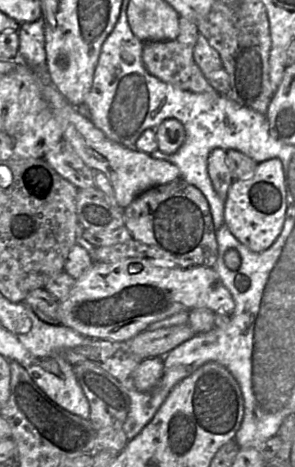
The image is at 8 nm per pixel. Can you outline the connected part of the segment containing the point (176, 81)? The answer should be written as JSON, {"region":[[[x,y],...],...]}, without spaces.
{"region":[[[180,18],[179,35],[172,41],[145,42],[142,50],[142,61],[146,70],[159,80],[179,89],[192,93],[218,94],[206,80],[205,75],[193,58],[194,46],[199,35],[196,23]]]}

